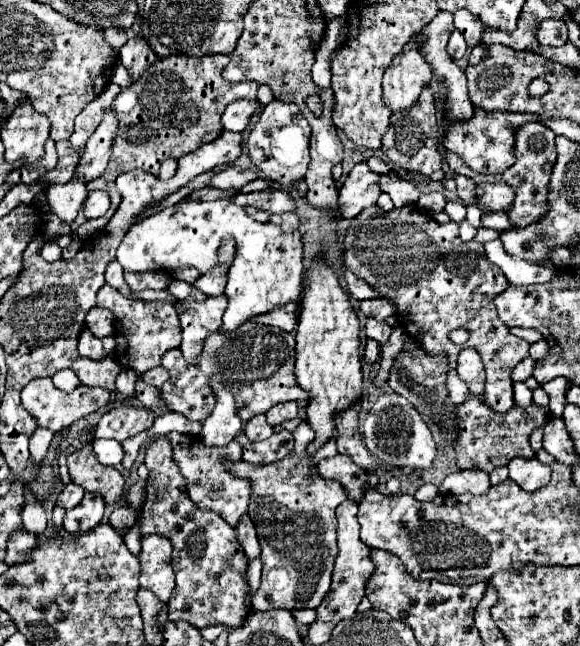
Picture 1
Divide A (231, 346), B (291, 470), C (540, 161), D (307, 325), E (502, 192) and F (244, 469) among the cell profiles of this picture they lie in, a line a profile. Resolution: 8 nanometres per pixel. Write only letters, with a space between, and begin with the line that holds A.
A
B F
C
D
E

